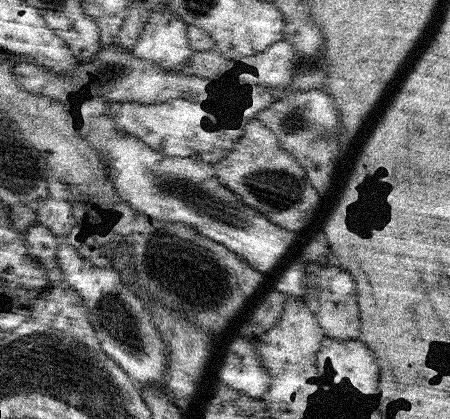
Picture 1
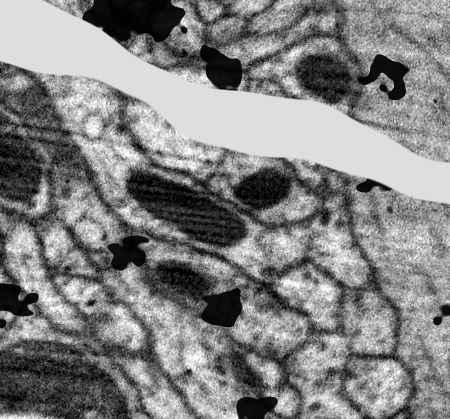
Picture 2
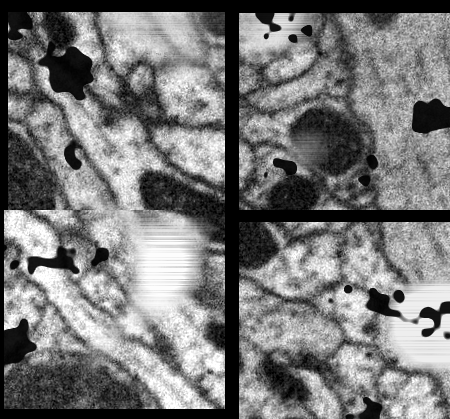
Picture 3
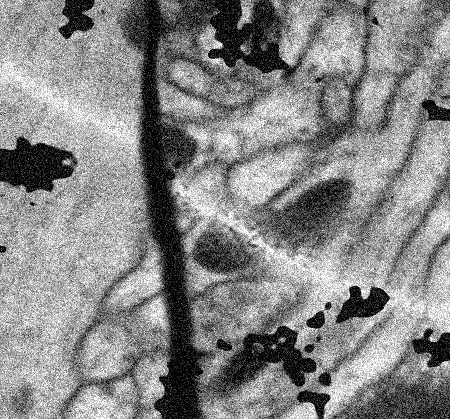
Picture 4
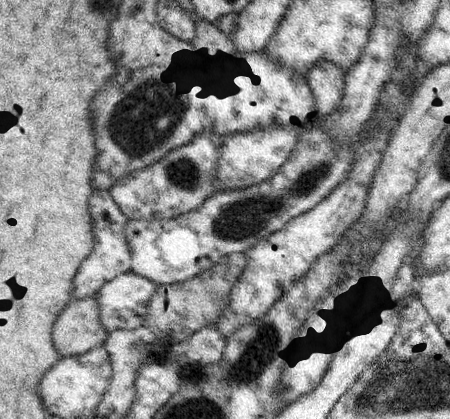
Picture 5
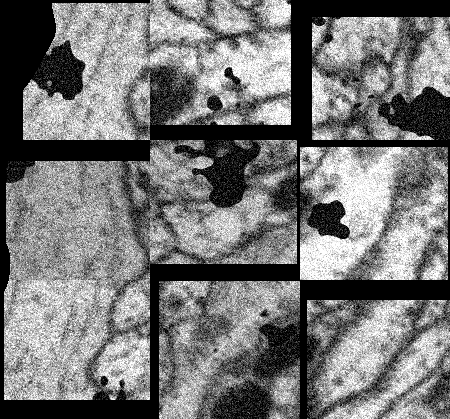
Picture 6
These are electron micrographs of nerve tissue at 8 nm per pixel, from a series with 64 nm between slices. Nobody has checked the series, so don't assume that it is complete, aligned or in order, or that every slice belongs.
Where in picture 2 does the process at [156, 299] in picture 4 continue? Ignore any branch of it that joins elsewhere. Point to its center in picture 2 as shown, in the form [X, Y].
[307, 288]

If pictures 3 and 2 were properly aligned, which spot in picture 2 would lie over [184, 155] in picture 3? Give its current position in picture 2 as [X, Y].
[165, 141]

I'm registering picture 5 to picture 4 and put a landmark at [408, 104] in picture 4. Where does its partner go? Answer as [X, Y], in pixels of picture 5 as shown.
[405, 87]

